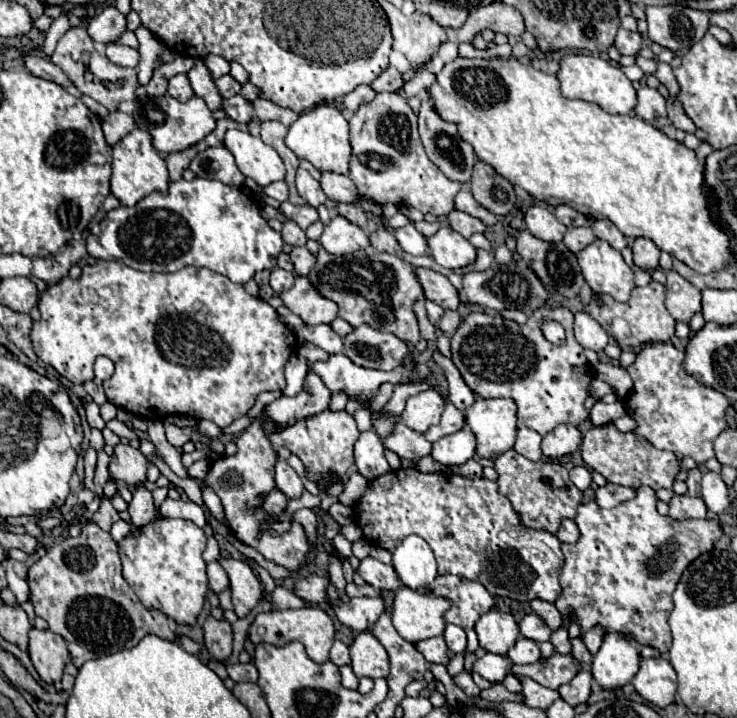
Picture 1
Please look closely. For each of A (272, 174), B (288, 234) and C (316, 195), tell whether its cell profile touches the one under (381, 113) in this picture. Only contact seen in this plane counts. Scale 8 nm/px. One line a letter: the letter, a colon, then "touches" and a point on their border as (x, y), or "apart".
A: apart
B: apart
C: apart

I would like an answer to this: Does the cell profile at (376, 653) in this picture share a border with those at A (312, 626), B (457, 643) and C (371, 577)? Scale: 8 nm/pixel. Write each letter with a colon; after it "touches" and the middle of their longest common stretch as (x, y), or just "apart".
A: apart
B: apart
C: apart

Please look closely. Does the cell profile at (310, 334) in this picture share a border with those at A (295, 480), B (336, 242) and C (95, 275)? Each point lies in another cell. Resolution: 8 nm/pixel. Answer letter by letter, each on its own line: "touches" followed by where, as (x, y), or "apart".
A: apart
B: apart
C: touches (286, 325)

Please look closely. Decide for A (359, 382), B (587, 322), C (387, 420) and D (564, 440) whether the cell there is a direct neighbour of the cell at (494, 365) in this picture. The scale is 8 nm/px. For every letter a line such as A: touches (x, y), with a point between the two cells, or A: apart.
A: apart
B: touches (574, 334)
C: apart
D: touches (560, 424)

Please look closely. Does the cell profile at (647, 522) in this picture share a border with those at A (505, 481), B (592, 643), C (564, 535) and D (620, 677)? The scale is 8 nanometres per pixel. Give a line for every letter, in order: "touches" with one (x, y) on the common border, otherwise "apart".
A: touches (576, 510)
B: touches (596, 624)
C: touches (579, 534)
D: touches (625, 634)

